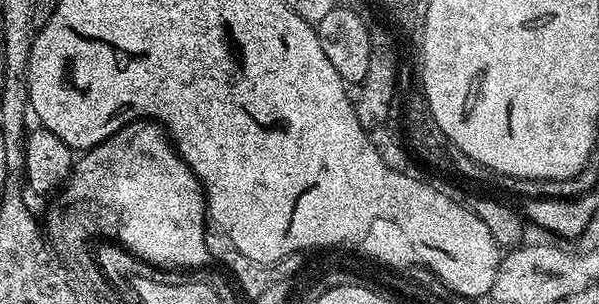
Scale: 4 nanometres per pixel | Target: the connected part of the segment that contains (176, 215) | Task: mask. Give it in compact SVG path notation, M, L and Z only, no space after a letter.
M136 119L99 145L89 148L74 162L72 173L53 201L45 219L43 215L43 230L52 234L64 255L70 255L69 235L81 235L81 239L91 241L116 241L154 268L201 267L209 255L211 259L211 249L209 253L209 243L205 240L207 204L204 190L192 169L174 149L165 128L156 121Z

